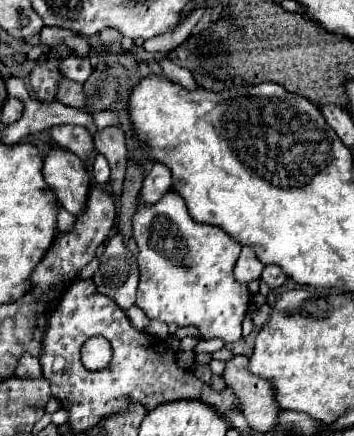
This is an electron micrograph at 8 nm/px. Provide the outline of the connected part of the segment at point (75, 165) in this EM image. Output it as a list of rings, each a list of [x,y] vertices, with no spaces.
[[[52,148],[44,158],[44,180],[56,194],[58,202],[72,214],[80,214],[88,194],[90,176],[84,164],[68,150]]]

